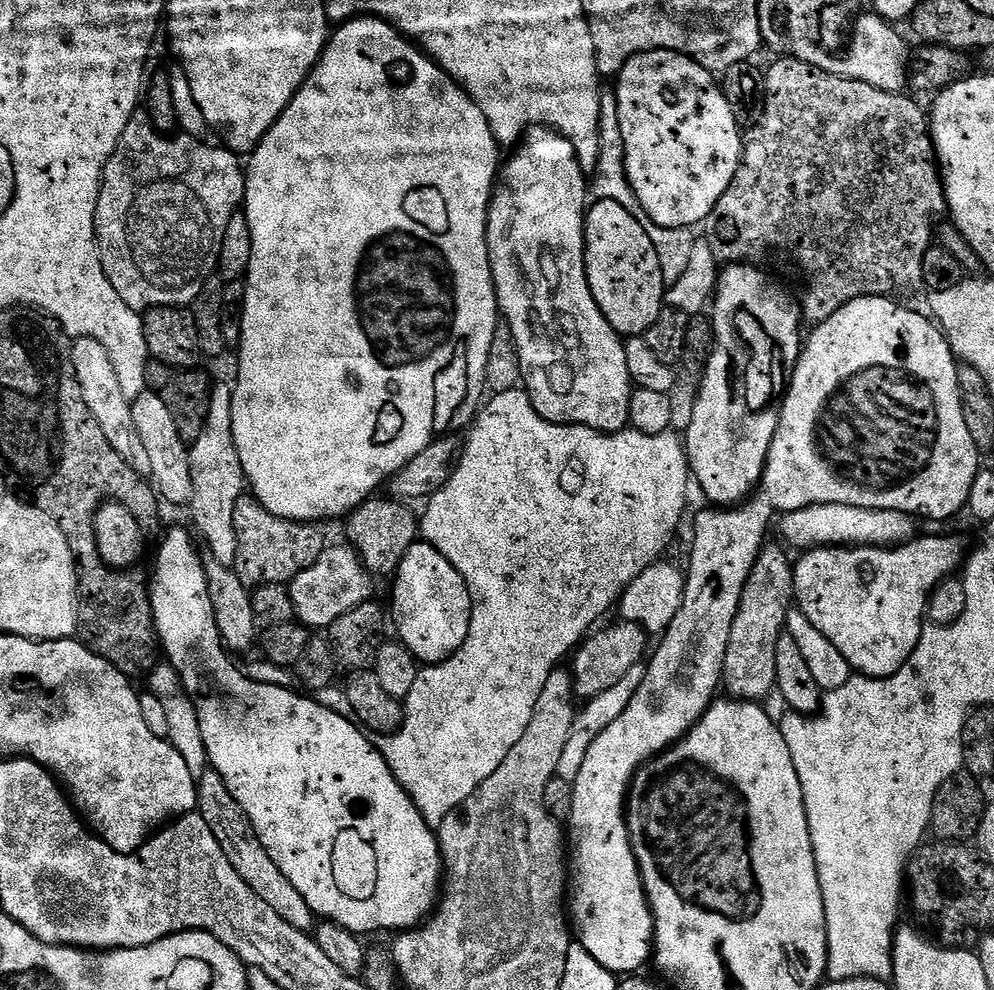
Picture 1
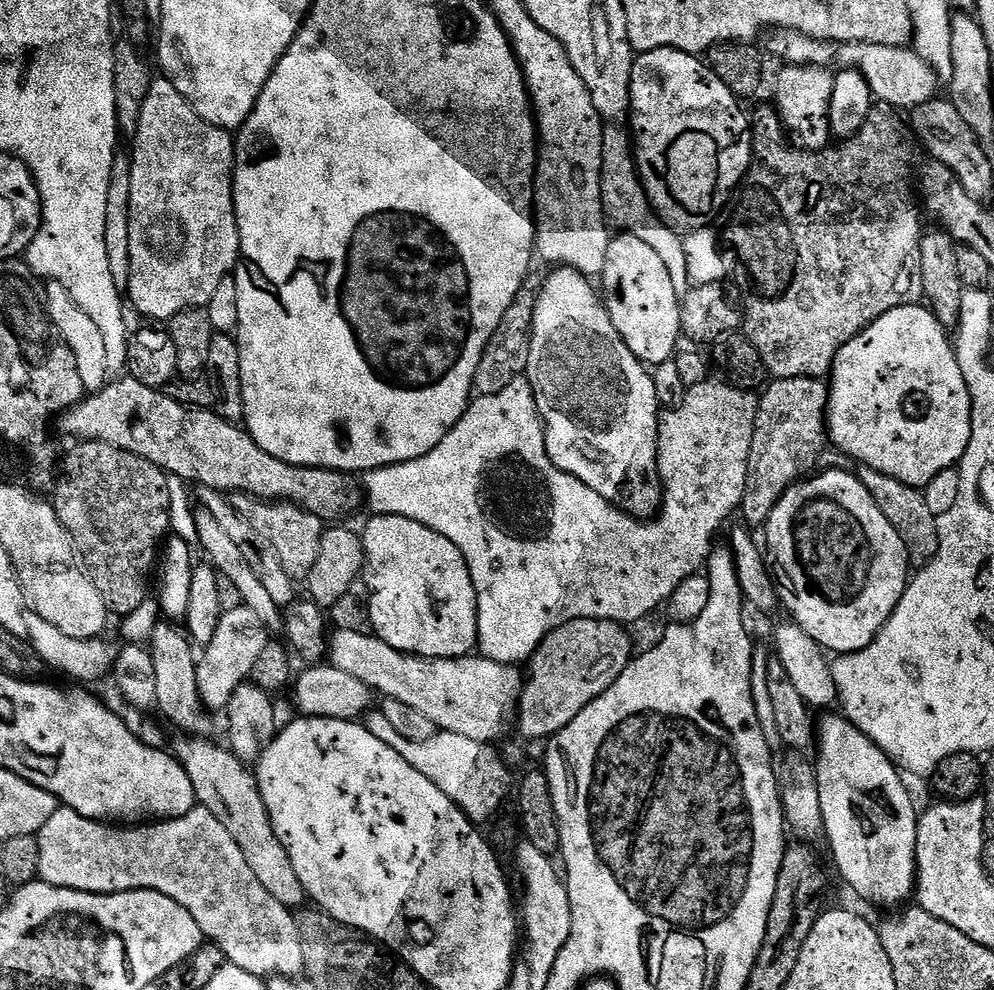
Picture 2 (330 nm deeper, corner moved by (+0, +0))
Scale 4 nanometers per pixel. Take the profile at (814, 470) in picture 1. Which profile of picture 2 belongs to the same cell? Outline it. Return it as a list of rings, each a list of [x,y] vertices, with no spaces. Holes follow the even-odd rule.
[[[911,304],[882,314],[842,350],[832,363],[826,423],[828,438],[840,452],[845,452],[857,465],[870,467],[905,483],[906,486],[928,487],[942,470],[956,468],[966,454],[971,438],[971,394],[956,349],[949,333],[927,307]]]

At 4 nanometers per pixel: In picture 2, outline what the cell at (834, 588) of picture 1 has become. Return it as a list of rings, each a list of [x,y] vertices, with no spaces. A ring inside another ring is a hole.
[[[834,470],[828,478],[827,486],[812,480],[816,478],[805,478],[788,488],[763,524],[762,532],[766,563],[777,586],[779,603],[824,651],[844,655],[865,649],[890,619],[907,588],[910,565],[904,540],[857,475],[842,478]]]

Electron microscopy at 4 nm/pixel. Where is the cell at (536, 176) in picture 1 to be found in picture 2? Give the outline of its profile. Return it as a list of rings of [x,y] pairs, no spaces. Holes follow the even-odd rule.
[[[563,266],[553,267],[549,272],[552,273],[548,277],[546,275],[543,277],[538,302],[534,310],[532,341],[530,342],[528,371],[526,373],[526,379],[530,387],[532,387],[532,393],[536,399],[536,409],[540,412],[541,420],[544,421],[546,450],[550,454],[554,466],[558,466],[558,470],[578,478],[578,482],[586,482],[586,486],[590,486],[590,490],[602,494],[602,498],[609,500],[614,507],[618,507],[634,517],[654,517],[661,509],[664,488],[660,483],[659,474],[659,420],[662,405],[658,402],[658,394],[654,394],[652,373],[641,360],[634,358],[634,354],[628,349],[626,342],[622,342],[618,330],[614,330],[614,322],[610,318],[601,293],[597,289],[596,292],[592,289],[593,281],[589,277],[584,276],[578,270]]]

